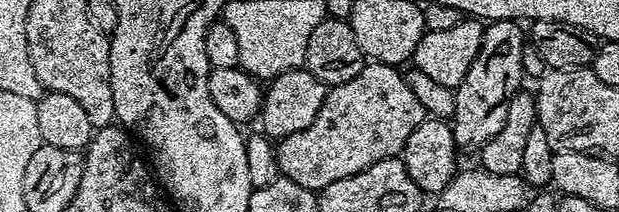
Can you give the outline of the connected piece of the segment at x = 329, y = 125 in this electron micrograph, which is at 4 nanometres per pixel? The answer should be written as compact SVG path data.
M380 63L362 64L355 79L332 86L309 127L276 142L280 176L319 191L347 175L355 175L388 157L398 156L419 123L426 120L425 109L415 99L402 70Z

